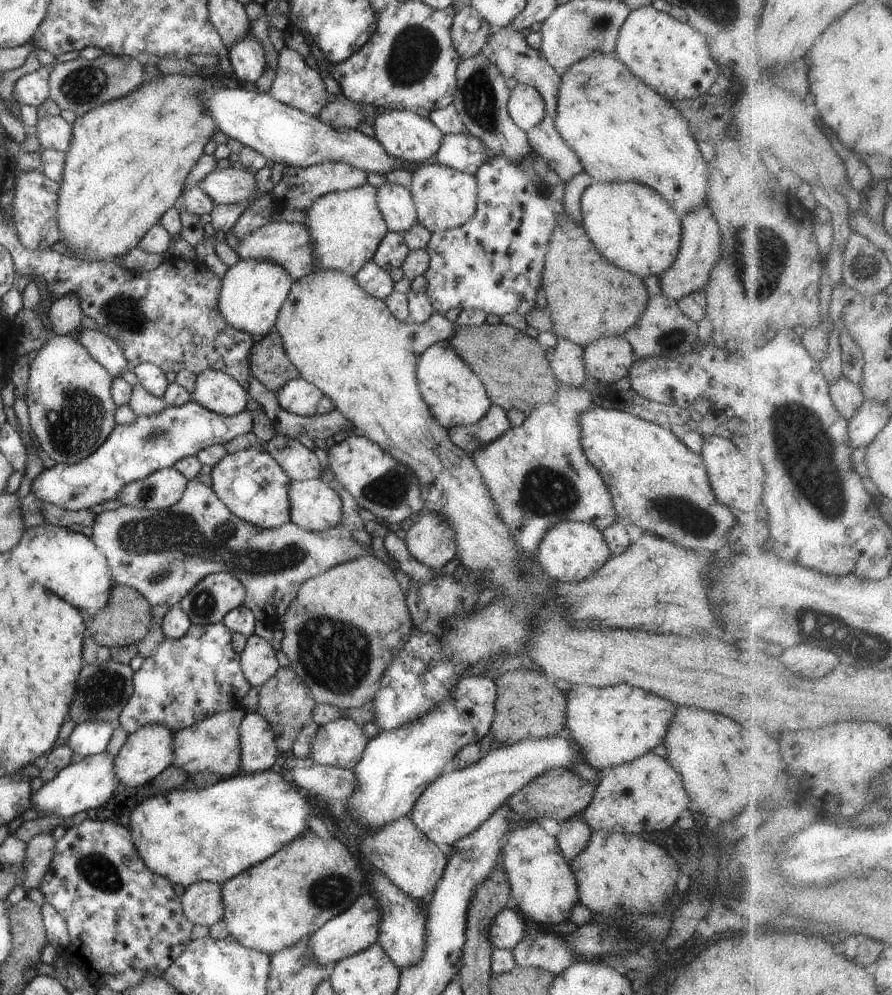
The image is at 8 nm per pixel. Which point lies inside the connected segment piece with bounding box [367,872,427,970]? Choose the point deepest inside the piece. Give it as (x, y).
(402, 927)

